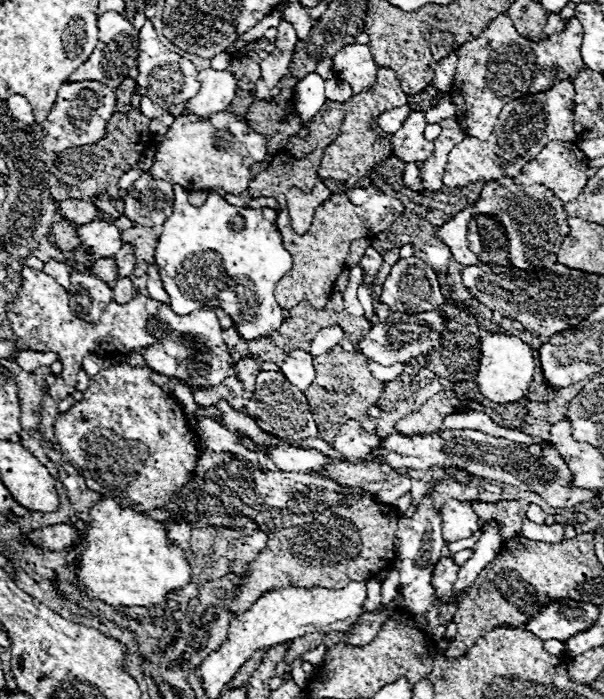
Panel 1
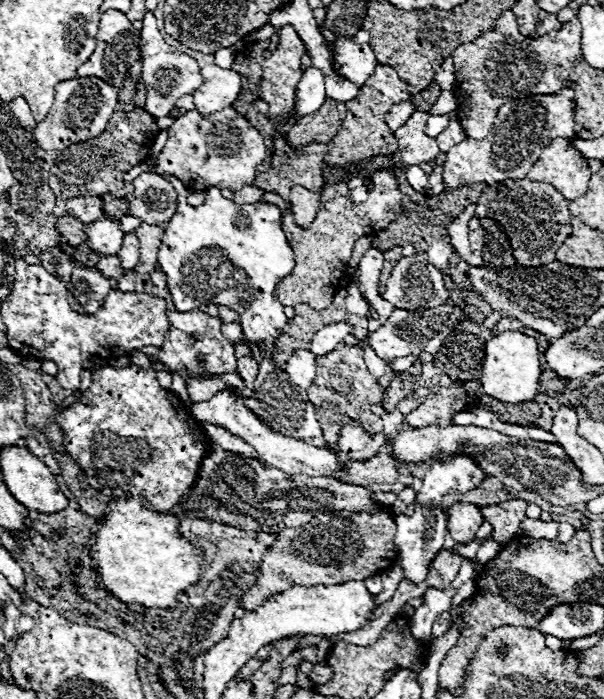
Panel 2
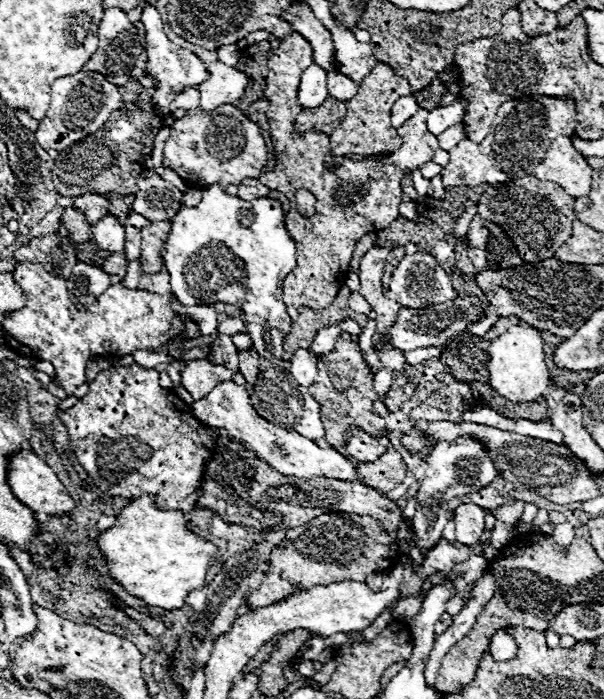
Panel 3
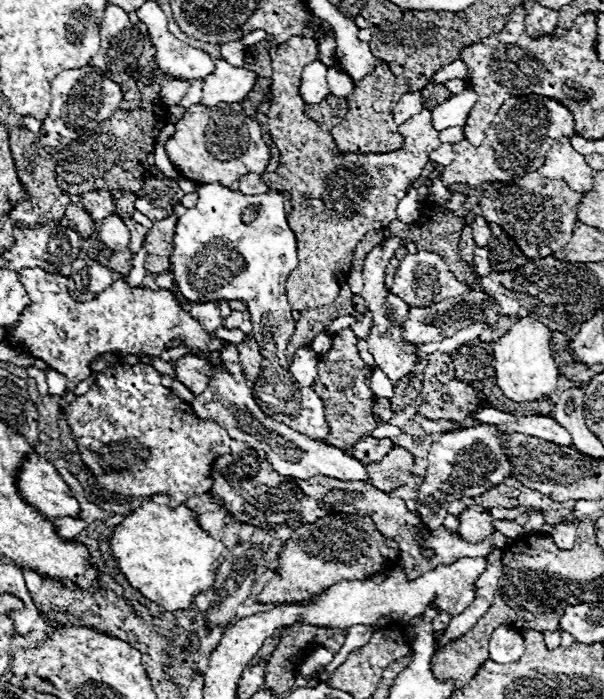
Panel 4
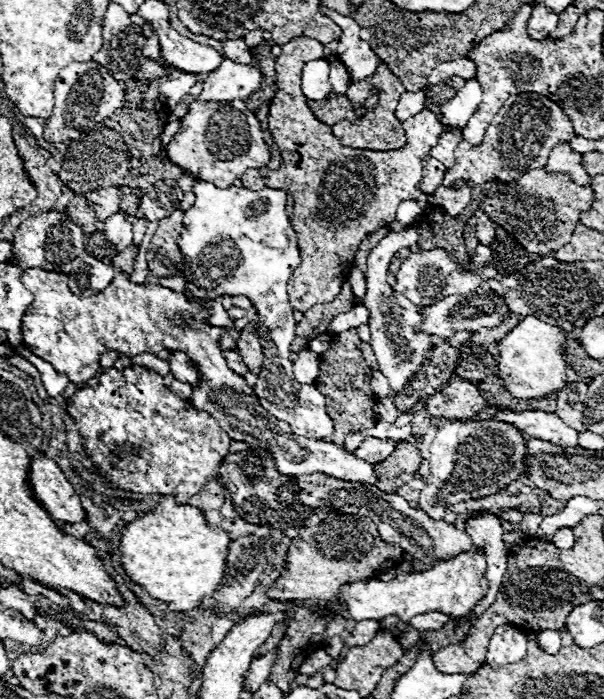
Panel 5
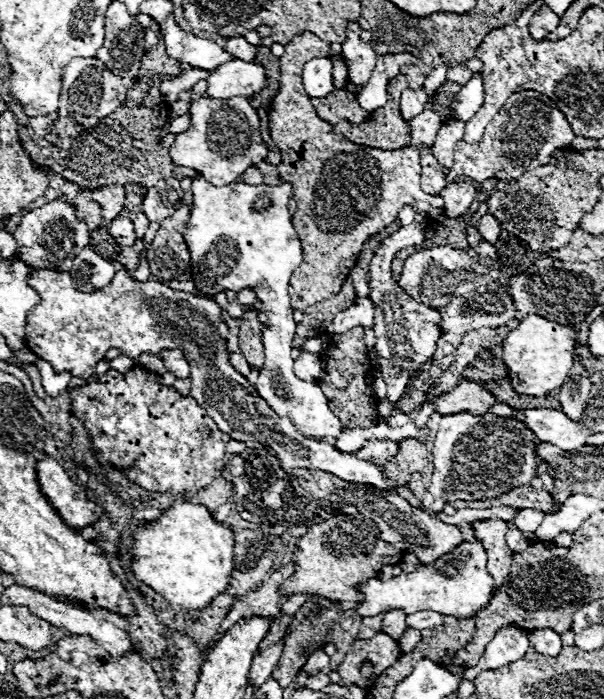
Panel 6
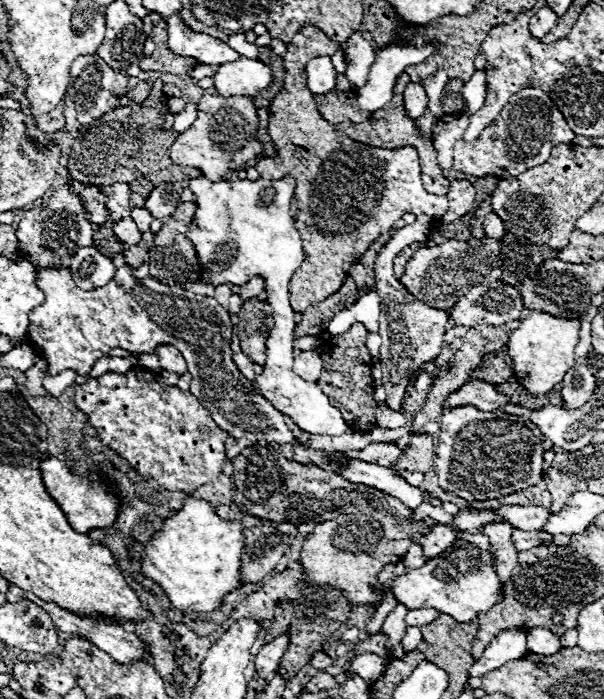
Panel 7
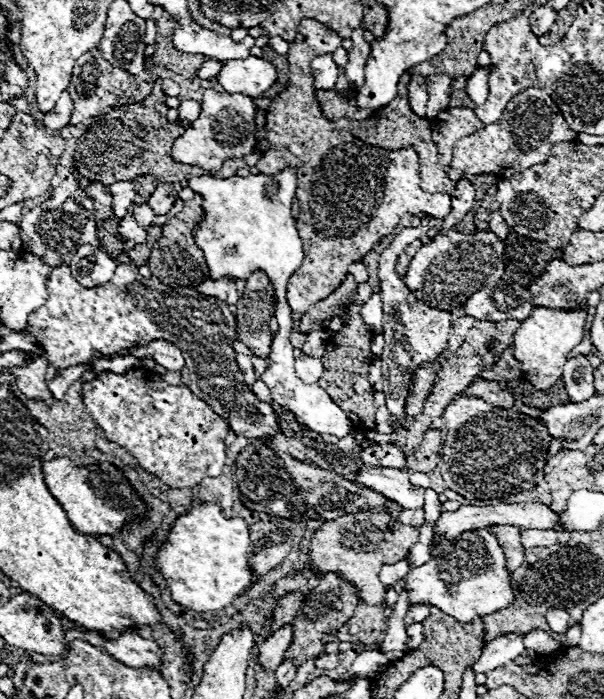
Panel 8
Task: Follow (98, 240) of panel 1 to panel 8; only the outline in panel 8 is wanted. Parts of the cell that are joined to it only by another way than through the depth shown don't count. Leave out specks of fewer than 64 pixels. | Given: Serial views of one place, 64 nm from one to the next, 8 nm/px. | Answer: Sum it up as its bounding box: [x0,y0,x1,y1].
[118,214,148,244]

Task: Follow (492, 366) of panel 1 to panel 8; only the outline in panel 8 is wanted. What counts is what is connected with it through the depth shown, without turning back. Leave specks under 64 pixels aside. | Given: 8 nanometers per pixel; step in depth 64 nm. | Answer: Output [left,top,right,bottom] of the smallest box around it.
[514,306,586,390]

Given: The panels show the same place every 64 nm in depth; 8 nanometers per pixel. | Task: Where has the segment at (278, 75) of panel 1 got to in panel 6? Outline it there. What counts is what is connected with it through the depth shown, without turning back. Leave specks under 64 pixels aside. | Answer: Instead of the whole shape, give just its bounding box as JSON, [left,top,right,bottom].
[256,32,444,312]

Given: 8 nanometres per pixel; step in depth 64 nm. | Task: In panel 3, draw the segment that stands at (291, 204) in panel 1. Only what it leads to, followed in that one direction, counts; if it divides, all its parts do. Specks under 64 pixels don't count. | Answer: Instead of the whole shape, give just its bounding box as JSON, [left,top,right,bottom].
[296,190,316,216]

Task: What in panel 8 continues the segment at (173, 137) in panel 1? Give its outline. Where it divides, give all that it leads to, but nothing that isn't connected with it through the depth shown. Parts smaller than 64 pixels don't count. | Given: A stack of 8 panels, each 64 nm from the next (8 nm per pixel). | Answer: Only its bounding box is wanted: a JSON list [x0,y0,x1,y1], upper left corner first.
[172,88,256,172]

